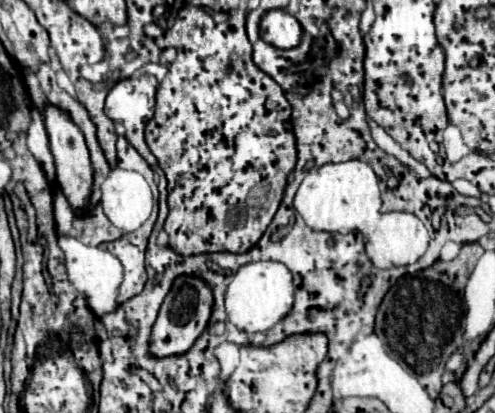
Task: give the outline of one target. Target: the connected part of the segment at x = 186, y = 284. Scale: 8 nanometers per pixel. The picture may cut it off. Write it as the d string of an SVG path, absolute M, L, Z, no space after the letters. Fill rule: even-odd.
M178 277L166 295L158 319L152 327L150 335L150 355L154 357L170 357L170 355L182 355L186 353L194 341L202 335L202 331L208 325L210 313L212 313L212 291L210 287L198 279L198 277Z

